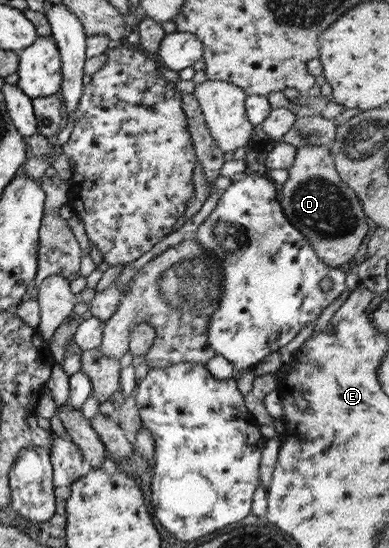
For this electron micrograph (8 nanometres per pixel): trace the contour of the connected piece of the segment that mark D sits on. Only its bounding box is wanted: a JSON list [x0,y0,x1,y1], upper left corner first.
[275,145,370,266]

